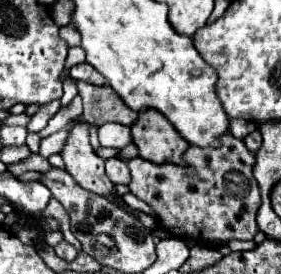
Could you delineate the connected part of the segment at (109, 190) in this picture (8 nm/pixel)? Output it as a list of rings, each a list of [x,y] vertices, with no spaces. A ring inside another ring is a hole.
[[[75,123],[61,157],[65,161],[65,169],[83,189],[101,197],[113,197],[115,201],[121,199],[105,175],[105,161],[93,153],[87,123]]]

